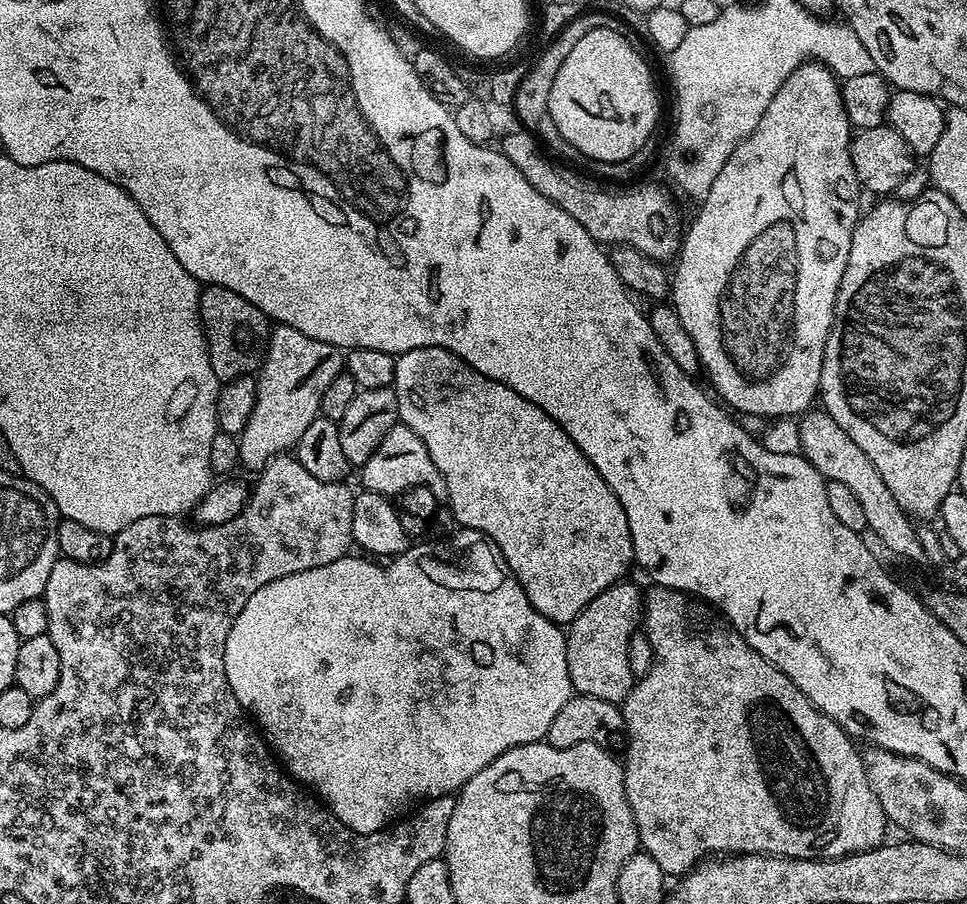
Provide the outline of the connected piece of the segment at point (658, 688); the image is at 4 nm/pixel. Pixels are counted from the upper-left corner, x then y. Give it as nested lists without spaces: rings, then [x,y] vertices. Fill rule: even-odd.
[[[652,586],[649,589],[644,596],[642,631],[650,638],[650,646],[654,646],[654,664],[648,675],[639,677],[633,683],[630,694],[622,701],[626,753],[628,752],[628,757],[623,757],[622,767],[626,798],[638,826],[640,848],[650,858],[654,858],[658,866],[662,866],[665,877],[679,878],[713,854],[758,854],[789,856],[791,860],[833,860],[839,856],[849,856],[852,852],[878,848],[885,843],[884,831],[889,831],[890,825],[884,816],[882,802],[878,802],[878,794],[874,794],[868,781],[863,755],[852,737],[846,735],[829,716],[817,710],[810,698],[806,698],[806,694],[802,694],[802,690],[798,690],[798,686],[794,686],[794,682],[786,678],[786,674],[782,674],[778,666],[762,658],[758,650],[749,646],[715,608],[673,588]]]

